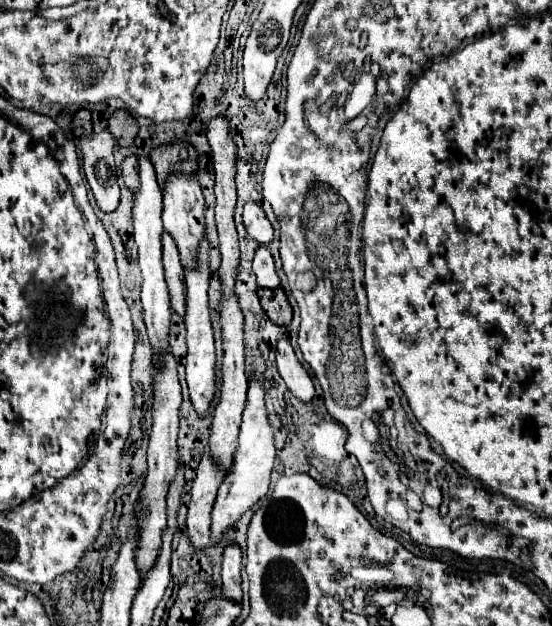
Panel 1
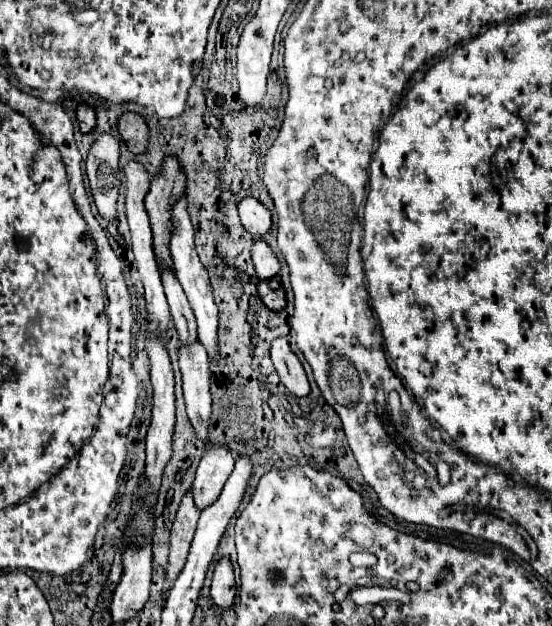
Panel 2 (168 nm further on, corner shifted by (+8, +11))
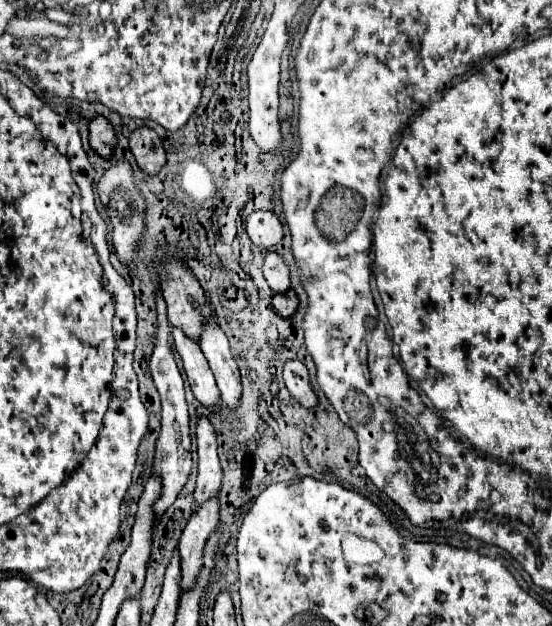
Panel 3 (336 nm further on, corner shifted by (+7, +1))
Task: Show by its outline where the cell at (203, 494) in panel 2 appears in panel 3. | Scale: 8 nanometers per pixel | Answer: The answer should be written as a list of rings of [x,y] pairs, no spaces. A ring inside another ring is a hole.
[[[213,498],[197,514],[191,516],[179,540],[179,556],[181,556],[181,594],[195,586],[195,580],[203,568],[203,548],[217,528],[219,500]]]

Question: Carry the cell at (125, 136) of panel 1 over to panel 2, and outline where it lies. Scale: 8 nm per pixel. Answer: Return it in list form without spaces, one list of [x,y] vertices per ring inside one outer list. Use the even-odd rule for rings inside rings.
[[[124,112],[118,120],[118,132],[120,132],[120,138],[126,142],[130,152],[134,152],[134,154],[146,152],[148,126],[140,114]]]

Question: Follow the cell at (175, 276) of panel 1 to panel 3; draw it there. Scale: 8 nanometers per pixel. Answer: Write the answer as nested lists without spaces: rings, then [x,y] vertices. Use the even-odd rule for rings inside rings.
[[[171,328],[173,340],[175,340],[175,350],[179,352],[181,360],[183,360],[183,368],[187,372],[187,380],[189,386],[195,394],[195,398],[201,402],[201,406],[209,408],[211,412],[219,412],[219,402],[221,402],[221,394],[217,388],[217,382],[213,378],[211,368],[207,366],[207,360],[199,348],[197,342],[193,342],[191,338],[187,338],[181,330]]]

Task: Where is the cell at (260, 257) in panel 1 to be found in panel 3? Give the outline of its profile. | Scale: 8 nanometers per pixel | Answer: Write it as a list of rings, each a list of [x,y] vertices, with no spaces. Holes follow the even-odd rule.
[[[269,252],[263,264],[263,274],[265,280],[269,282],[273,292],[287,292],[291,286],[291,276],[289,276],[289,268],[283,262],[283,258],[275,252]]]

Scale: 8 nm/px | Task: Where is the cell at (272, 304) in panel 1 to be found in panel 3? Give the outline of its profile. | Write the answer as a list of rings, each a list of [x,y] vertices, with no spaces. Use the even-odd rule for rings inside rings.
[[[287,290],[283,294],[275,294],[273,296],[273,308],[277,310],[277,314],[281,314],[283,318],[289,318],[297,312],[299,306],[299,298],[293,290]]]

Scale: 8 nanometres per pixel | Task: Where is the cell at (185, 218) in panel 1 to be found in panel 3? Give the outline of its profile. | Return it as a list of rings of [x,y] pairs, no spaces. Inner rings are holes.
[[[215,322],[205,324],[205,332],[201,334],[201,350],[209,362],[209,368],[215,374],[225,406],[237,410],[241,400],[241,376],[237,362],[231,356],[229,342],[219,324]]]

